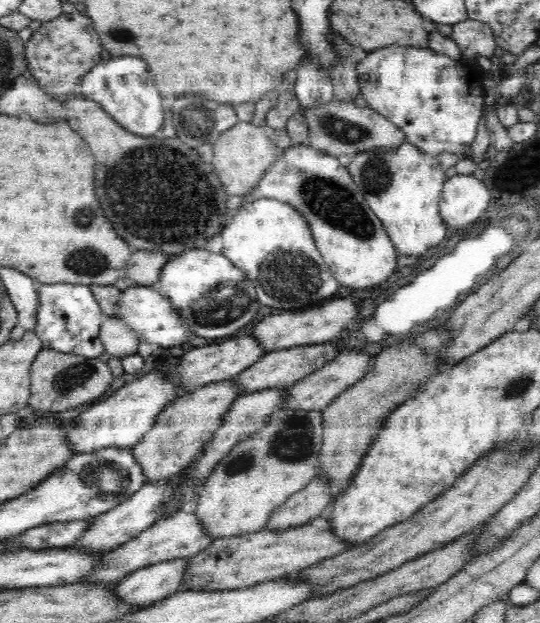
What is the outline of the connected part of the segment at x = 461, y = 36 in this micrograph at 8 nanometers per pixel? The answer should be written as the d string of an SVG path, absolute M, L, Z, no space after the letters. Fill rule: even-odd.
M467 19L462 23L452 25L451 38L462 49L465 58L486 56L490 58L496 50L494 31L486 23Z

